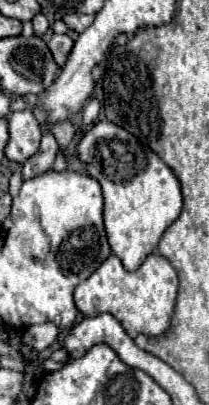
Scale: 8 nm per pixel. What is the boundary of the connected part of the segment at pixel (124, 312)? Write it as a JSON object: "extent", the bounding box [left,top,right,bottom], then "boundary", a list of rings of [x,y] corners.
{"extent":[74,253,178,339],"boundary":[[[152,253],[136,271],[126,271],[116,255],[110,255],[84,283],[78,283],[74,291],[74,303],[84,317],[94,317],[98,313],[114,315],[124,331],[134,339],[136,335],[160,335],[168,329],[170,317],[176,305],[178,273],[166,257]]]}

